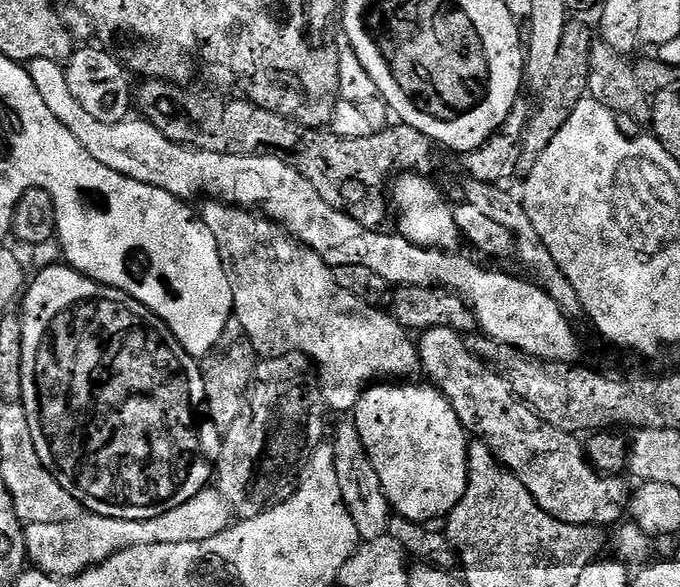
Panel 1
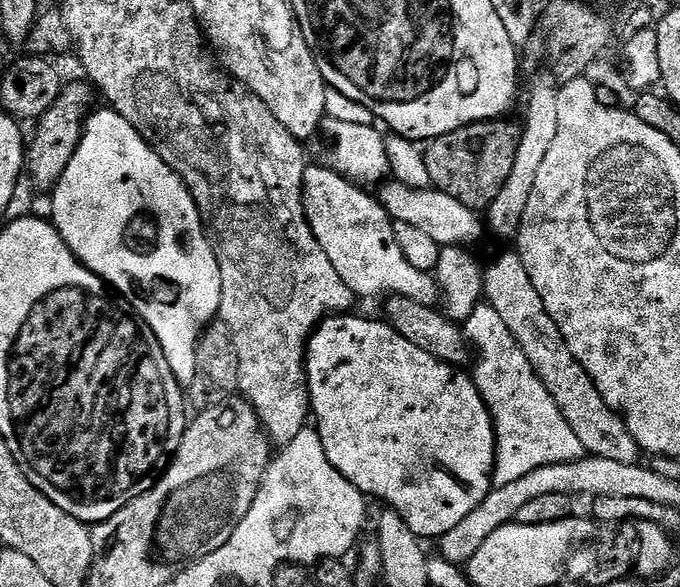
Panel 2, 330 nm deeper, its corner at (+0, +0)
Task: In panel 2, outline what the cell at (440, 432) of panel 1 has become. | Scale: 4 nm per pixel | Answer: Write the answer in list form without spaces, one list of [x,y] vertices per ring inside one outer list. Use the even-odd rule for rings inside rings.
[[[337,314],[329,316],[317,326],[316,331],[308,340],[308,355],[306,357],[306,367],[308,369],[308,398],[310,401],[310,412],[314,417],[314,427],[322,438],[322,450],[326,450],[326,458],[330,458],[330,466],[342,474],[359,492],[365,497],[377,496],[380,500],[385,500],[387,507],[393,512],[397,512],[414,530],[414,534],[421,538],[433,536],[439,538],[445,536],[474,506],[478,506],[488,497],[492,491],[492,471],[496,465],[496,428],[492,424],[492,415],[482,398],[482,394],[476,389],[476,383],[472,380],[467,371],[459,367],[442,362],[434,358],[434,354],[426,354],[426,350],[418,350],[414,342],[402,338],[392,328],[391,324],[380,320],[367,320],[364,316],[357,314]]]

